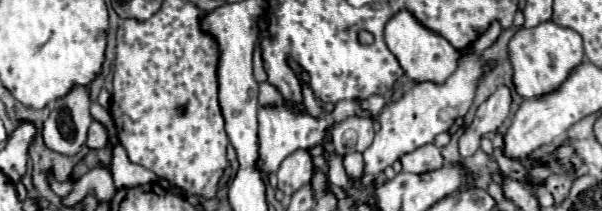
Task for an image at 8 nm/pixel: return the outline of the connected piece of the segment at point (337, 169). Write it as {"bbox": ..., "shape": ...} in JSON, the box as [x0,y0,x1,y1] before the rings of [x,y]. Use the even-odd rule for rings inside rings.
{"bbox":[324,149,348,187],"shape":[[[326,149],[324,157],[326,157],[328,165],[330,165],[330,181],[332,181],[334,185],[338,185],[338,187],[344,187],[344,185],[346,185],[346,179],[348,179],[348,175],[344,173],[342,159],[340,159],[338,155],[334,155],[334,151],[332,151],[332,149]]]}

